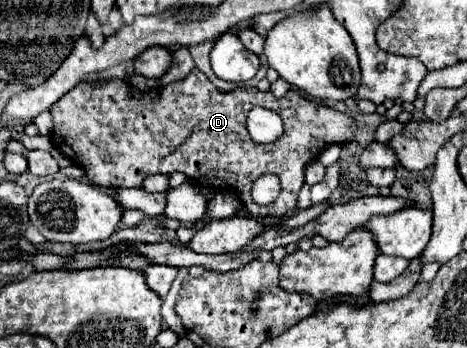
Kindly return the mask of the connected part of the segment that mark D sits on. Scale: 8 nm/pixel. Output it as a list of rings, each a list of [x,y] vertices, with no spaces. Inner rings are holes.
[[[197,68],[191,70],[191,74],[183,82],[175,82],[165,88],[153,88],[149,92],[135,92],[133,86],[129,86],[123,80],[107,80],[97,86],[81,82],[65,96],[61,96],[57,104],[51,106],[51,114],[53,114],[53,132],[51,132],[53,146],[59,152],[63,152],[73,164],[85,168],[87,178],[95,186],[139,187],[151,174],[183,172],[191,182],[195,182],[197,186],[205,186],[211,192],[217,190],[239,192],[245,208],[253,216],[285,216],[287,212],[293,212],[297,204],[297,194],[305,182],[307,164],[313,162],[325,146],[349,142],[349,138],[355,136],[355,128],[357,128],[351,116],[327,108],[317,100],[301,96],[295,90],[289,90],[279,100],[273,98],[271,92],[259,92],[257,88],[219,92],[209,82],[209,78]],[[255,106],[275,110],[281,116],[285,132],[279,140],[275,140],[275,144],[257,144],[251,140],[245,124],[247,124],[249,110]],[[261,174],[275,174],[281,180],[281,194],[275,200],[275,206],[271,208],[259,206],[251,198],[251,186]]]

